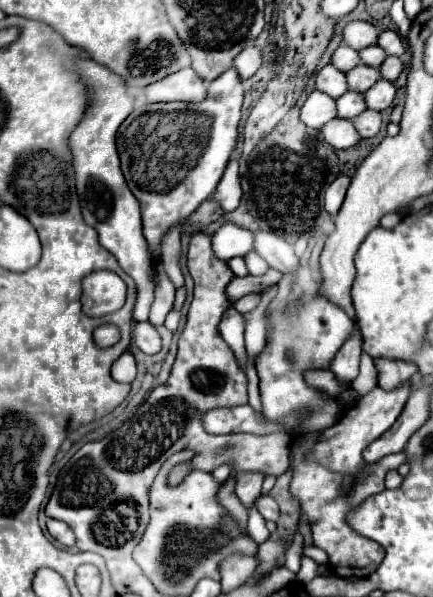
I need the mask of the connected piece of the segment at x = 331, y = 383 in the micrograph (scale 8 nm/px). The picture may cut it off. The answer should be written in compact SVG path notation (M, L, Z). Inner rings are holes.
M328 369L306 370L304 379L310 386L316 387L328 393L332 397L350 388L349 384L339 382L335 375Z

